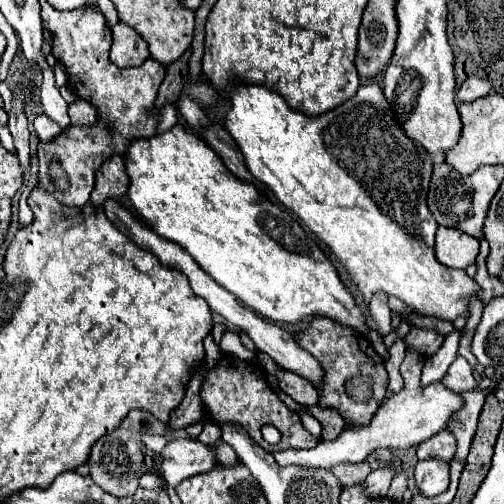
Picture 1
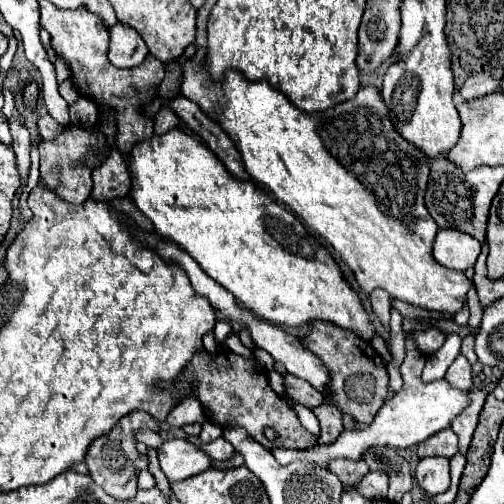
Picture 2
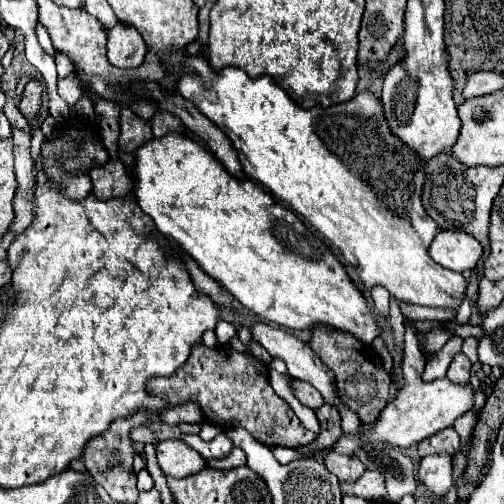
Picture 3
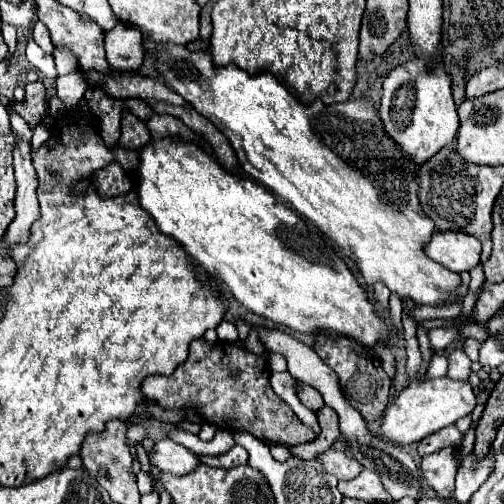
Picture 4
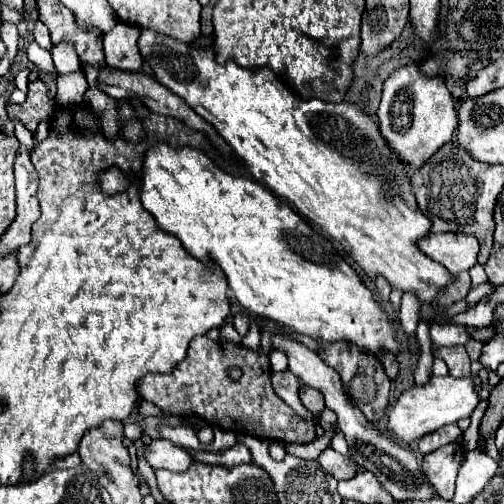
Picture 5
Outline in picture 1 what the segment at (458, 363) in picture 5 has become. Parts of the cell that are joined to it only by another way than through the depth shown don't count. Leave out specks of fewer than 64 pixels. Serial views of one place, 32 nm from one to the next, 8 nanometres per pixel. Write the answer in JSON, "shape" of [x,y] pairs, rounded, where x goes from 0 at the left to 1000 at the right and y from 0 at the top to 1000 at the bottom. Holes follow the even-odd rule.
{"shape":[[[905,710],[897,718],[897,730],[889,730],[889,770],[901,778],[921,778],[921,774],[944,774],[948,762],[937,746],[937,730],[921,710]]]}

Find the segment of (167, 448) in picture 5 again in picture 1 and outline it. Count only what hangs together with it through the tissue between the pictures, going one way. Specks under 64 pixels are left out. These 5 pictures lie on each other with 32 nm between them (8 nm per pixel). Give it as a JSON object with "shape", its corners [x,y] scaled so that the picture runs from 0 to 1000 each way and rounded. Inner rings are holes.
{"shape":[[[337,873],[317,905],[321,905],[317,937],[333,956],[333,972],[341,972],[341,980],[357,952],[413,937],[433,921],[425,889],[393,873]]]}

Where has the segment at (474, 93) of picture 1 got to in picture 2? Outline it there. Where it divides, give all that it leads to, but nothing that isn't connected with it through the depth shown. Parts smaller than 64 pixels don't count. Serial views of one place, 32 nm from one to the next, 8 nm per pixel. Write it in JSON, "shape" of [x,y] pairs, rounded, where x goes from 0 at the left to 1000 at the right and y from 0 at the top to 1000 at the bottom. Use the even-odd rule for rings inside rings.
{"shape":[[[937,147],[921,171],[913,175],[913,190],[921,198],[940,198],[940,194],[952,194],[952,190],[964,190],[964,187],[976,187],[984,183],[992,171],[980,155],[972,155],[968,147]]]}

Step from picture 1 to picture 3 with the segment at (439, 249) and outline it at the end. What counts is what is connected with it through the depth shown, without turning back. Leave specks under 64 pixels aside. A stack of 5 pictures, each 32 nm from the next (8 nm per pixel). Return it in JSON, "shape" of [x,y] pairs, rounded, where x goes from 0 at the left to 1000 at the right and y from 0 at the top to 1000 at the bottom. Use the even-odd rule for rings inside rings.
{"shape":[[[869,456],[857,488],[853,508],[861,520],[893,532],[901,540],[937,536],[956,508],[956,488],[944,472],[925,460],[909,456]]]}

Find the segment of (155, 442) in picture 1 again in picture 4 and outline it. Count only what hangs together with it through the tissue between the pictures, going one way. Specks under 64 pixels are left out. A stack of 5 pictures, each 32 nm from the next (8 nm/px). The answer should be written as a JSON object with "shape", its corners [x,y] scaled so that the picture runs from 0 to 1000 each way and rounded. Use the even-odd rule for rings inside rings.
{"shape":[[[262,841],[262,845],[254,849],[254,873],[258,873],[262,881],[282,877],[286,869],[294,869],[294,857],[290,857],[286,845],[278,845],[278,841]]]}

